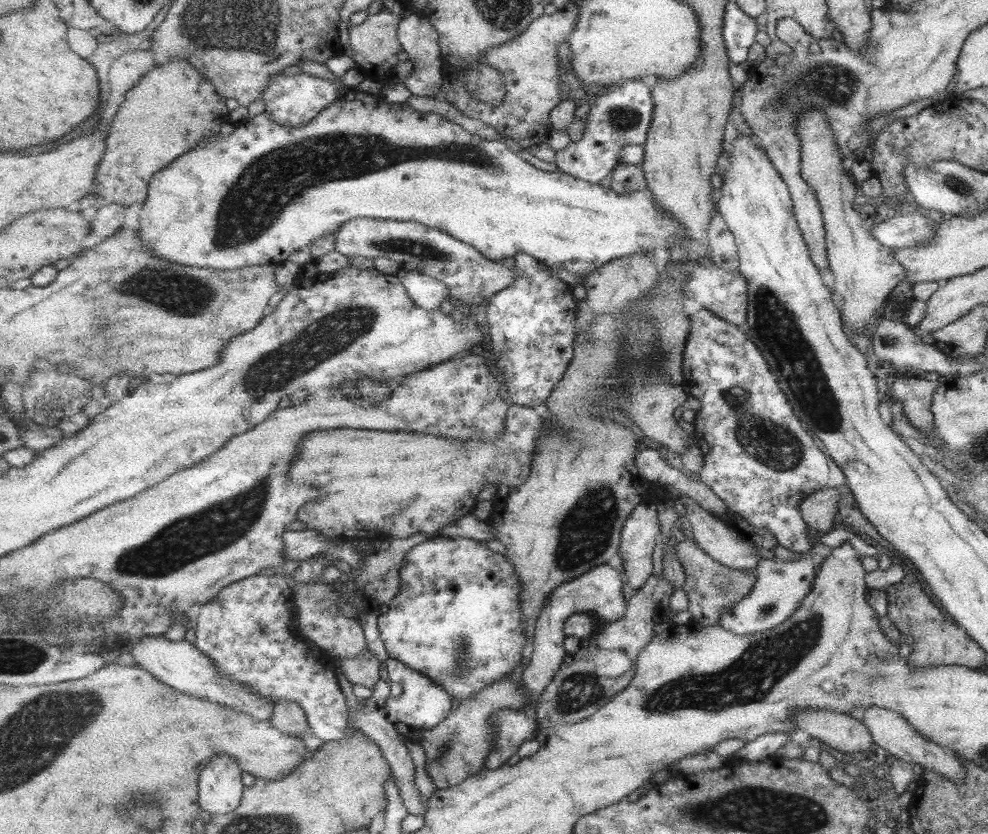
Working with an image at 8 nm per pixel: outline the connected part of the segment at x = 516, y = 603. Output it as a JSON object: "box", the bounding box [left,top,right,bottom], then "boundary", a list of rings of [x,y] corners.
{"box":[378,536,531,703],"boundary":[[[433,536],[429,541],[423,542],[422,545],[415,546],[413,550],[406,554],[405,564],[402,566],[402,589],[399,591],[397,597],[393,597],[388,604],[388,611],[378,616],[378,628],[380,632],[380,638],[384,643],[386,652],[390,658],[395,658],[400,660],[401,662],[407,663],[407,666],[410,666],[413,670],[421,671],[423,674],[433,678],[435,683],[442,684],[443,687],[447,688],[447,691],[450,692],[452,698],[458,703],[461,701],[465,701],[467,698],[474,697],[478,692],[486,689],[487,686],[498,682],[502,678],[509,676],[510,674],[514,674],[516,671],[520,673],[520,669],[524,664],[524,657],[526,656],[526,651],[528,651],[528,647],[530,647],[531,642],[527,636],[527,630],[524,630],[524,616],[522,613],[522,586],[520,585],[522,582],[518,578],[518,574],[516,573],[515,567],[513,563],[504,555],[499,554],[493,550],[489,550],[483,541],[477,541],[471,538],[441,538],[439,536]]]}

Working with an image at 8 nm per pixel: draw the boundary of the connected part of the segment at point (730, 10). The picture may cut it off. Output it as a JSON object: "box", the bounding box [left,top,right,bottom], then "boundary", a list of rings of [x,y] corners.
{"box":[723,1,757,64],"boundary":[[[727,1],[723,38],[726,41],[727,55],[730,56],[731,63],[741,64],[746,61],[757,31],[755,19],[739,10],[735,1]]]}

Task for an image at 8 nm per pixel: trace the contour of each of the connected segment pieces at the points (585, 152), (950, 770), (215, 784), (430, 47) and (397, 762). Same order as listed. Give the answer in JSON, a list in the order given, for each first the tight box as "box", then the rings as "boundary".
[{"box":[557,78,654,185],"boundary":[[[640,78],[627,80],[620,86],[599,94],[593,102],[583,138],[571,143],[558,153],[557,166],[575,178],[608,185],[611,175],[623,162],[623,149],[627,145],[644,145],[654,119],[654,95],[652,81]]]},{"box":[861,706,964,782],"boundary":[[[869,706],[863,709],[863,714],[863,721],[861,722],[867,727],[872,738],[872,744],[876,744],[879,747],[882,755],[891,755],[905,762],[913,762],[913,764],[920,766],[923,771],[932,770],[951,782],[962,782],[964,777],[962,764],[951,754],[950,750],[921,736],[896,712]]]},{"box":[200,754,246,815],"boundary":[[[218,754],[200,772],[200,808],[210,815],[229,815],[242,806],[246,786],[241,780],[243,769],[230,754]]]},{"box":[398,14,445,98],"boundary":[[[407,14],[404,19],[401,19],[398,37],[402,47],[410,55],[410,60],[415,64],[415,72],[409,76],[409,82],[405,82],[413,95],[435,98],[442,89],[445,60],[438,39],[439,35],[427,16]]]},{"box":[355,702,428,815],"boundary":[[[360,702],[358,713],[355,715],[357,726],[367,735],[370,736],[382,749],[387,762],[390,762],[392,768],[392,776],[397,778],[399,790],[402,791],[403,802],[408,808],[410,814],[425,815],[428,811],[428,802],[423,802],[417,786],[415,786],[415,764],[409,753],[409,748],[405,746],[397,735],[397,730],[393,723],[383,713],[382,709],[373,710],[368,707],[367,702]]]}]

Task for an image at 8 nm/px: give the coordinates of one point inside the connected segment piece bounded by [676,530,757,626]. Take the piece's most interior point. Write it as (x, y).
(711, 587)

